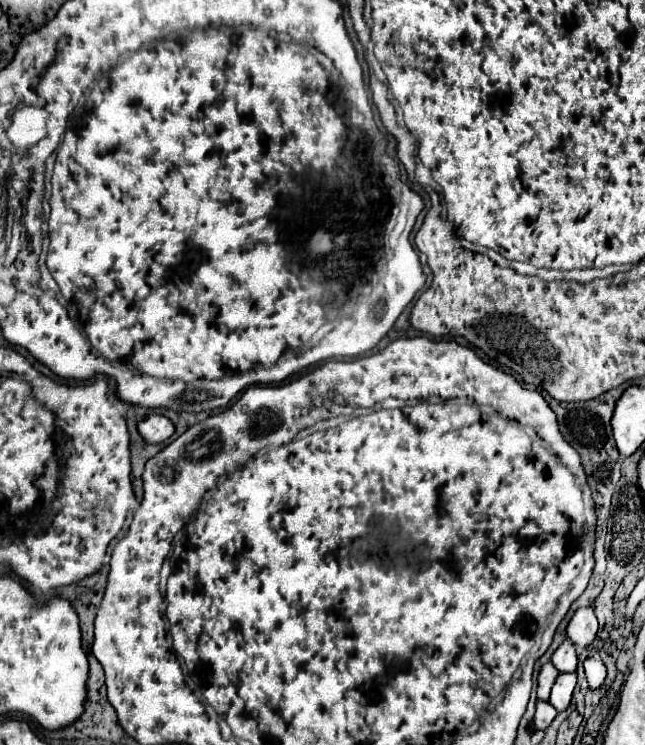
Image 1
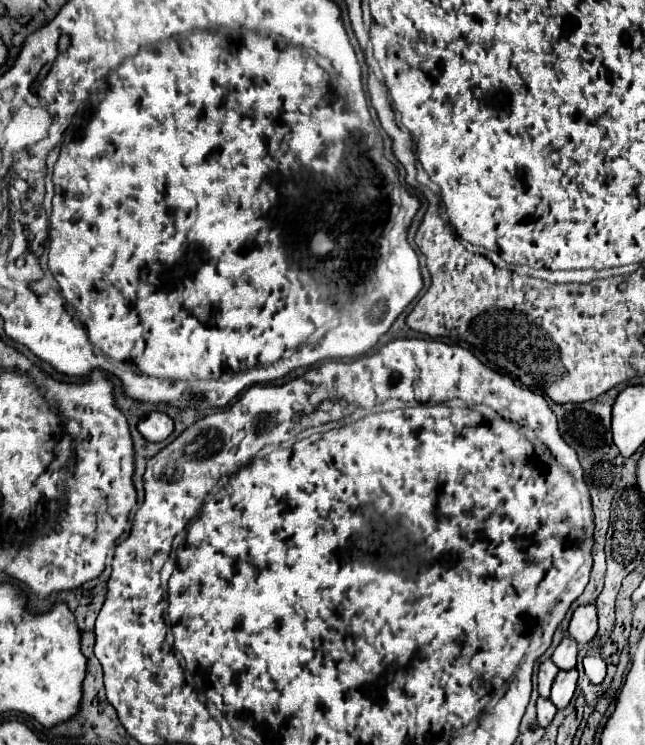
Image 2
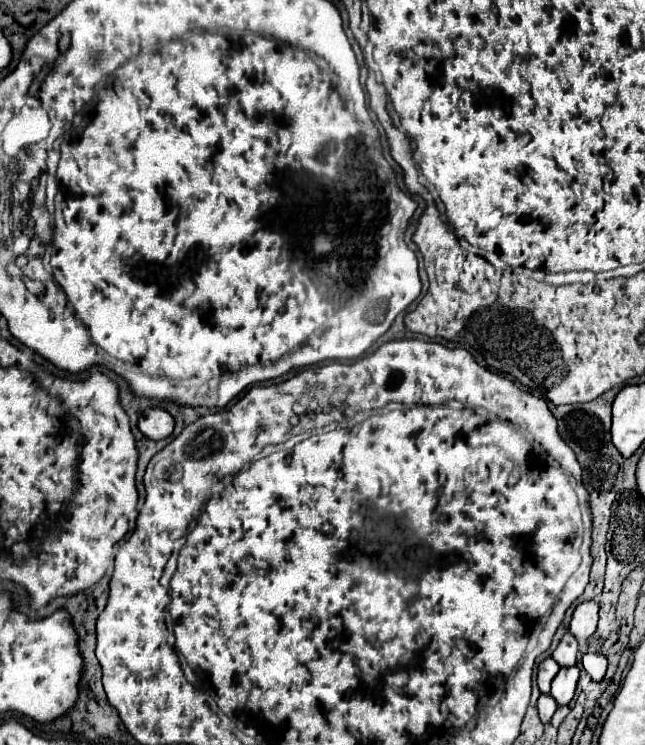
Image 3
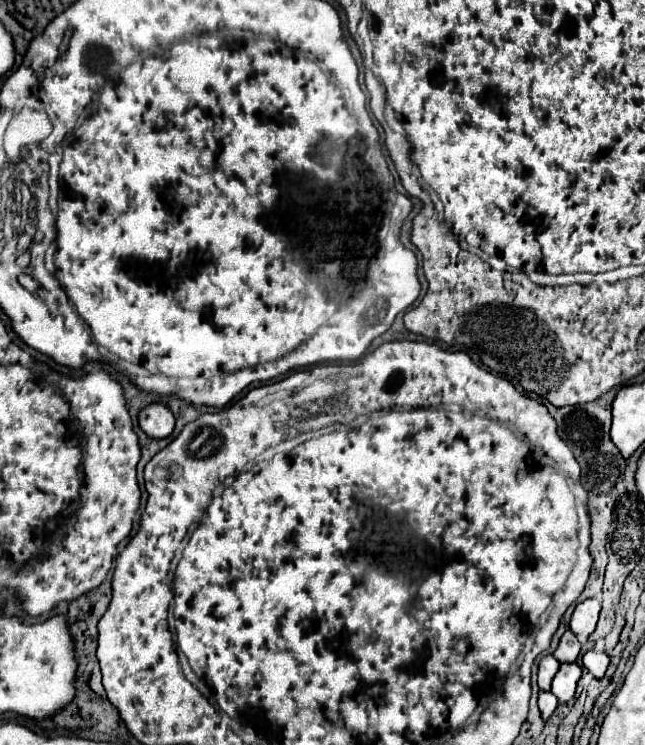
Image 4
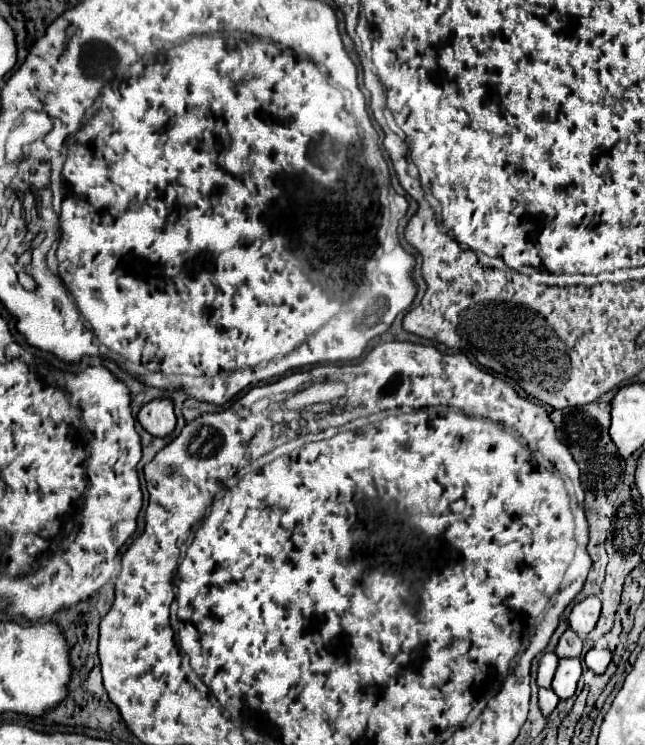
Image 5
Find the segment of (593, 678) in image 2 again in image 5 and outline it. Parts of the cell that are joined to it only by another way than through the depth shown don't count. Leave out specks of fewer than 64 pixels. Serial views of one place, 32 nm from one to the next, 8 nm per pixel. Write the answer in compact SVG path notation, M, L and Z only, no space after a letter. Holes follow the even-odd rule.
M592 648L584 656L584 664L598 676L606 672L606 666L610 664L610 660L612 660L612 654L606 648Z

